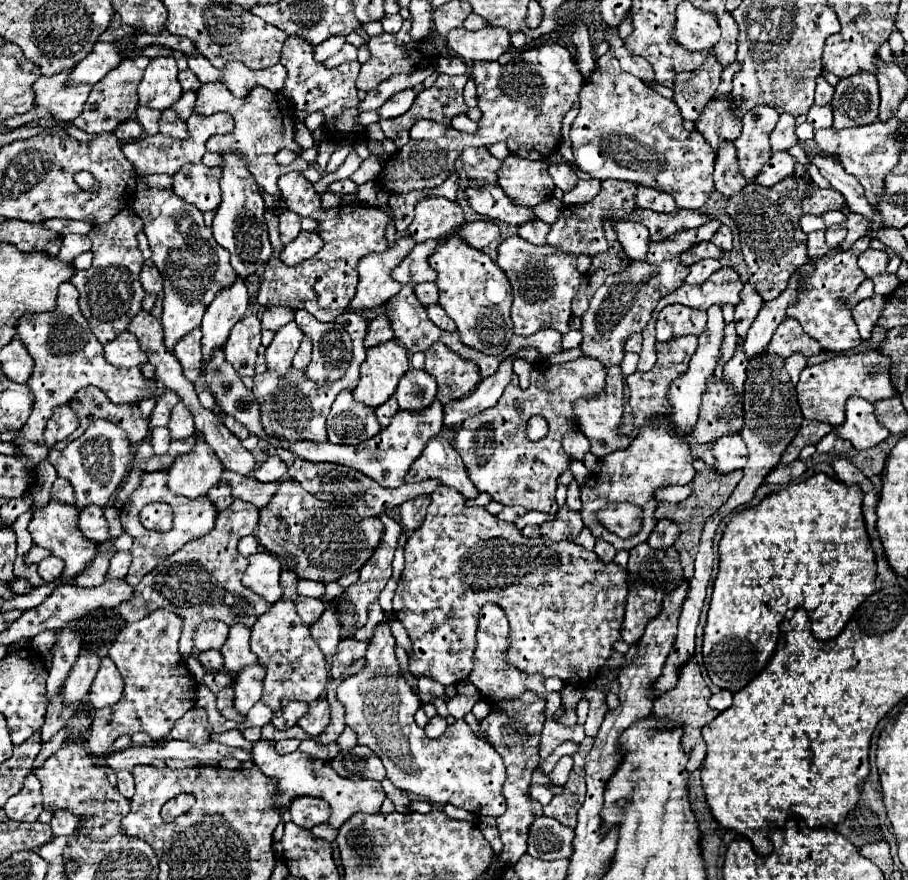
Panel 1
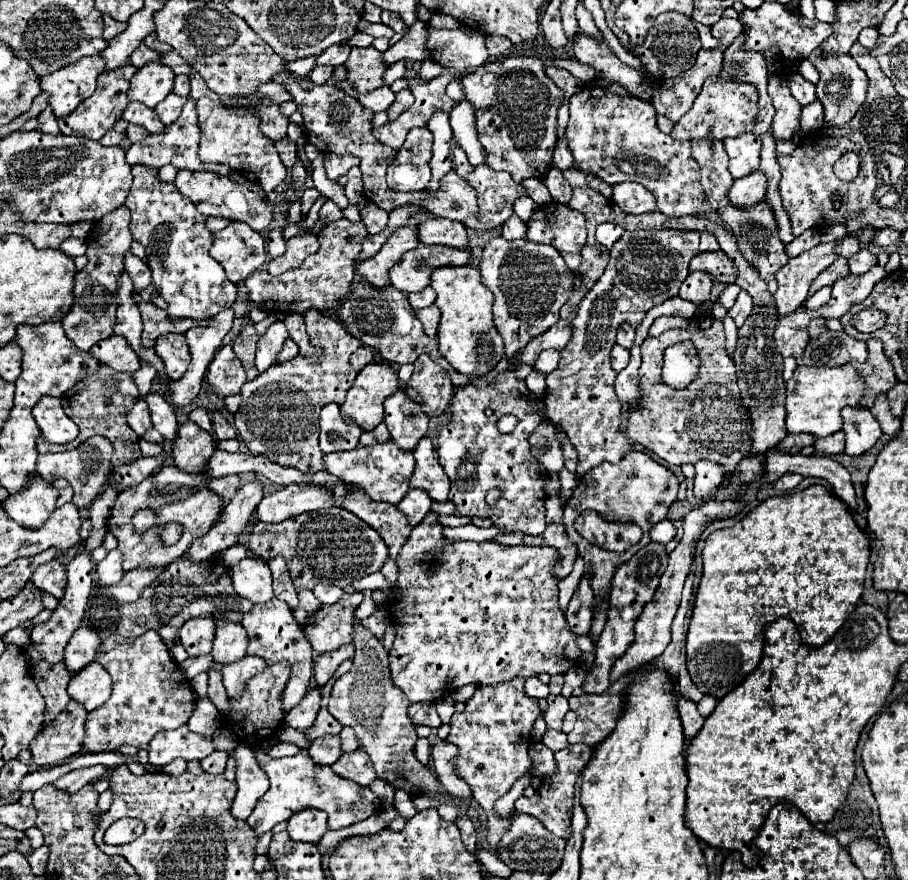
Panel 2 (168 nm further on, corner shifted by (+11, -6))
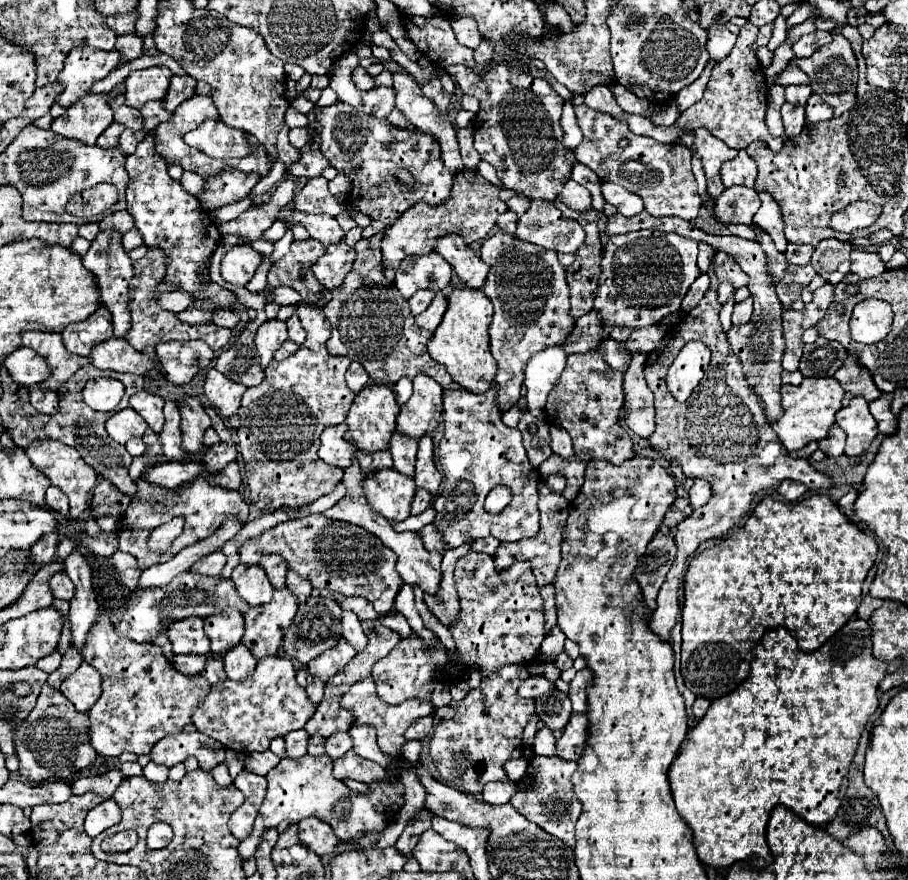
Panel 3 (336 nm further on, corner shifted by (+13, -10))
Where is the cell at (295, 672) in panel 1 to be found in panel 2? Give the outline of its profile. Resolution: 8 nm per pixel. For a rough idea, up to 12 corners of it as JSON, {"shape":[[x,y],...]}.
{"shape":[[280,599],[244,615],[248,655],[292,673],[280,697],[288,713],[304,699],[312,645]]}

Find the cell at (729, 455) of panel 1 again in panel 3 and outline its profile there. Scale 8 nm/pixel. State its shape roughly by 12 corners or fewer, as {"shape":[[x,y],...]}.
{"shape":[[694,479],[690,505],[702,507],[710,499],[710,483]]}

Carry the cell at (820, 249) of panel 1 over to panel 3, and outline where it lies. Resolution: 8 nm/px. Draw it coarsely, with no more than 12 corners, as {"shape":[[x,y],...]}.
{"shape":[[790,243],[786,249],[788,263],[810,263],[814,247]]}

